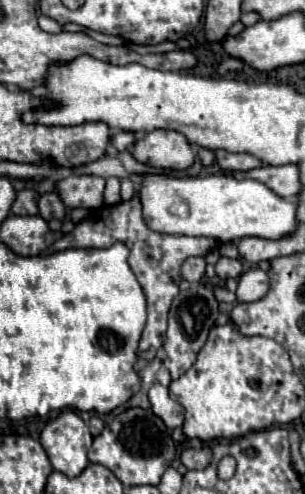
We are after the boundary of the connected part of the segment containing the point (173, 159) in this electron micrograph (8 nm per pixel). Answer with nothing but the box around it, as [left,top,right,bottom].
[133,130,195,170]

